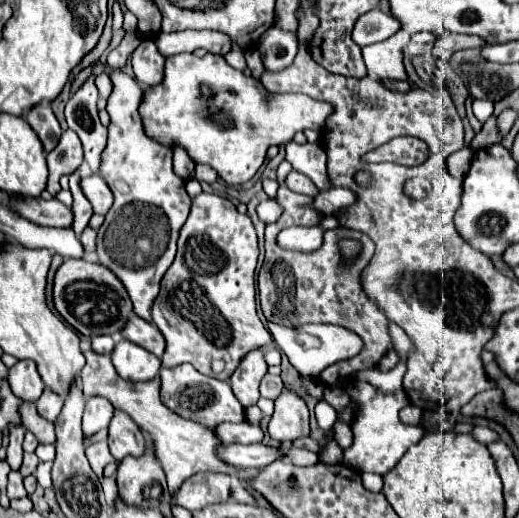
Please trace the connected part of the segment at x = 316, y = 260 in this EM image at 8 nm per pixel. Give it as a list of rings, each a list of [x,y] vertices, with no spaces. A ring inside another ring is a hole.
[[[280,189],[278,201],[284,205],[284,215],[278,221],[266,225],[266,257],[258,273],[260,307],[268,321],[282,323],[284,327],[300,327],[306,323],[334,323],[362,337],[364,341],[362,355],[356,355],[350,361],[334,363],[320,377],[324,385],[332,387],[338,383],[338,379],[348,379],[358,371],[376,367],[376,363],[394,347],[392,337],[388,333],[388,319],[366,297],[360,285],[360,273],[362,273],[362,267],[368,265],[374,253],[374,243],[368,243],[364,233],[358,233],[346,227],[336,227],[324,233],[322,247],[318,247],[316,251],[310,251],[310,253],[286,251],[280,245],[276,245],[276,235],[282,229],[292,225],[302,225],[302,227],[316,225],[320,221],[320,213],[306,207],[310,203],[310,197],[292,193],[290,189]],[[338,239],[358,239],[362,243],[362,255],[358,255],[358,259],[350,263],[350,269],[338,267]]]

